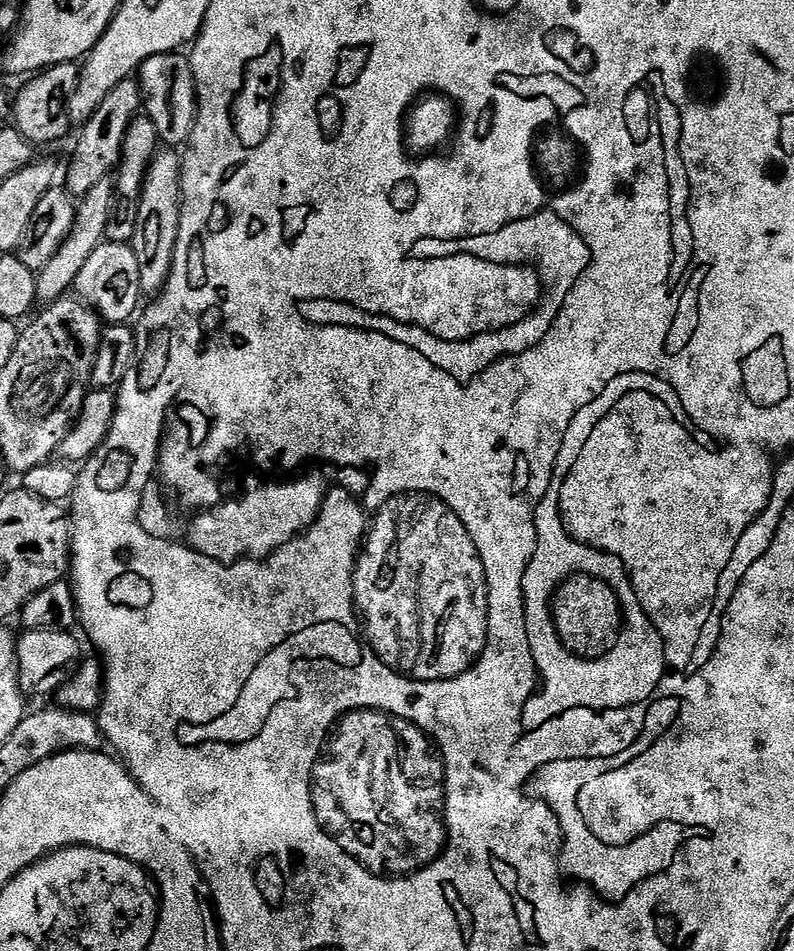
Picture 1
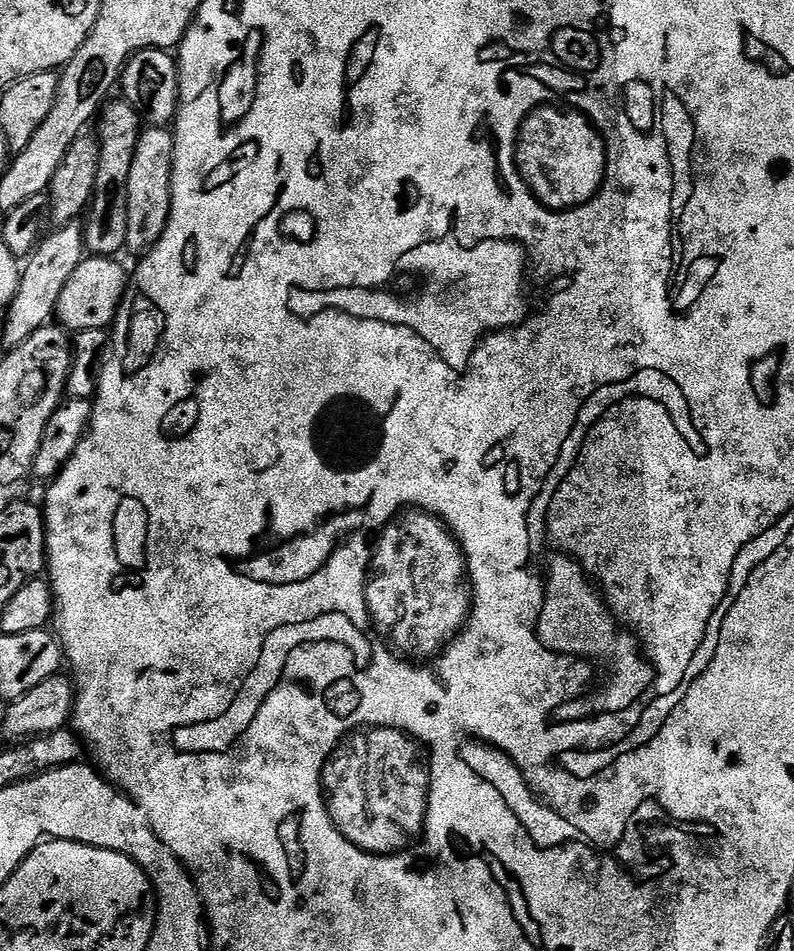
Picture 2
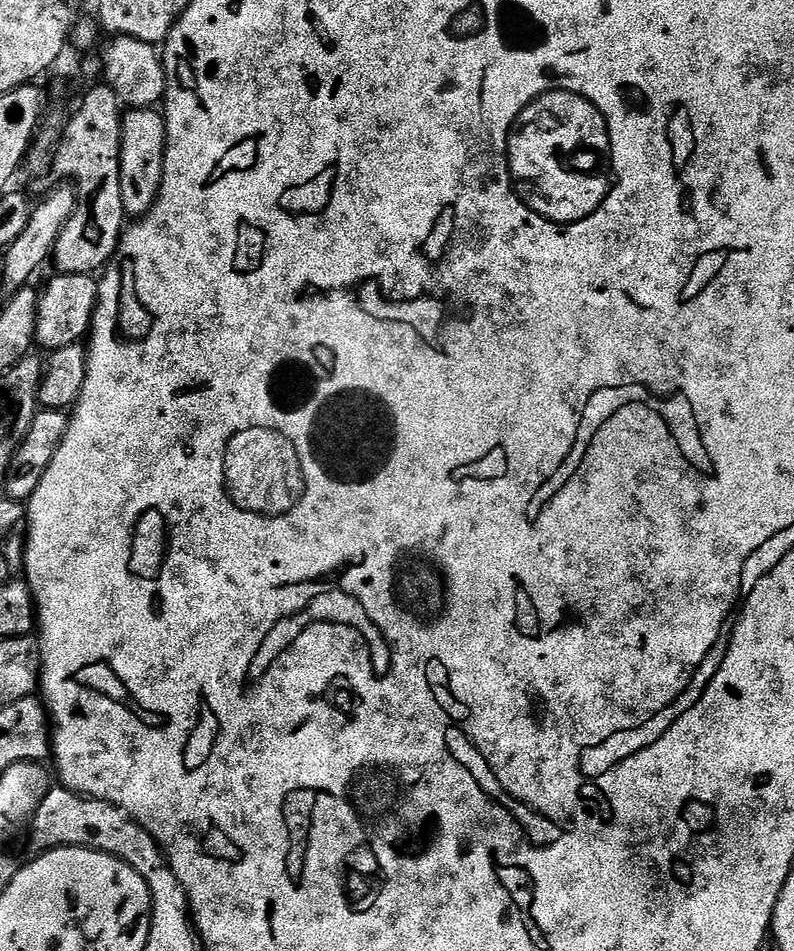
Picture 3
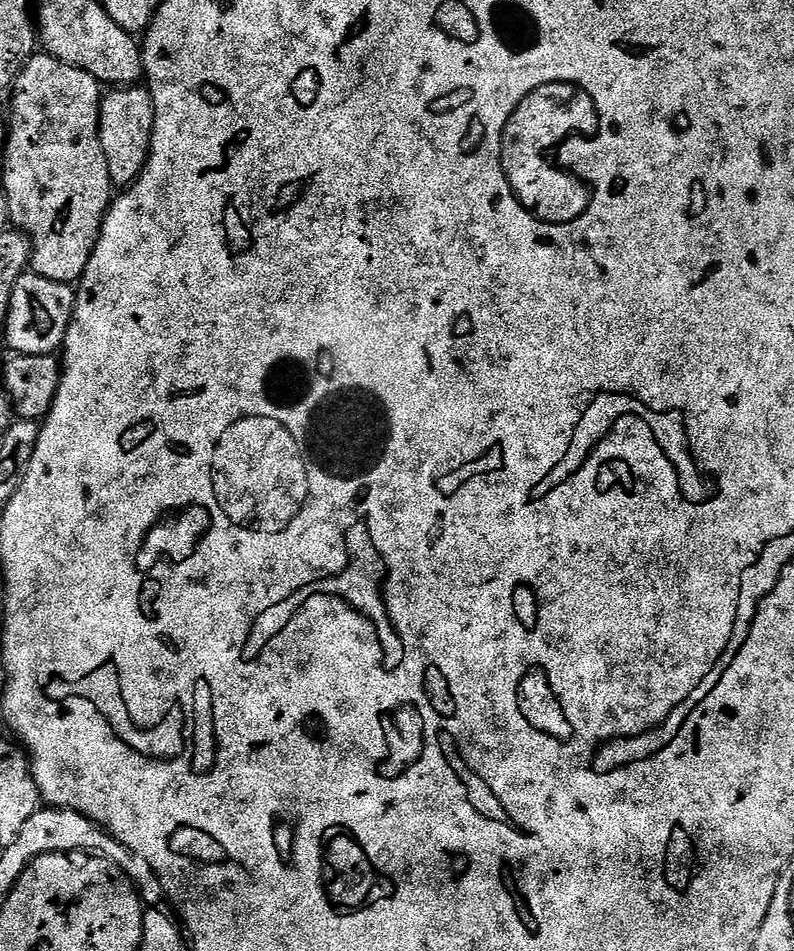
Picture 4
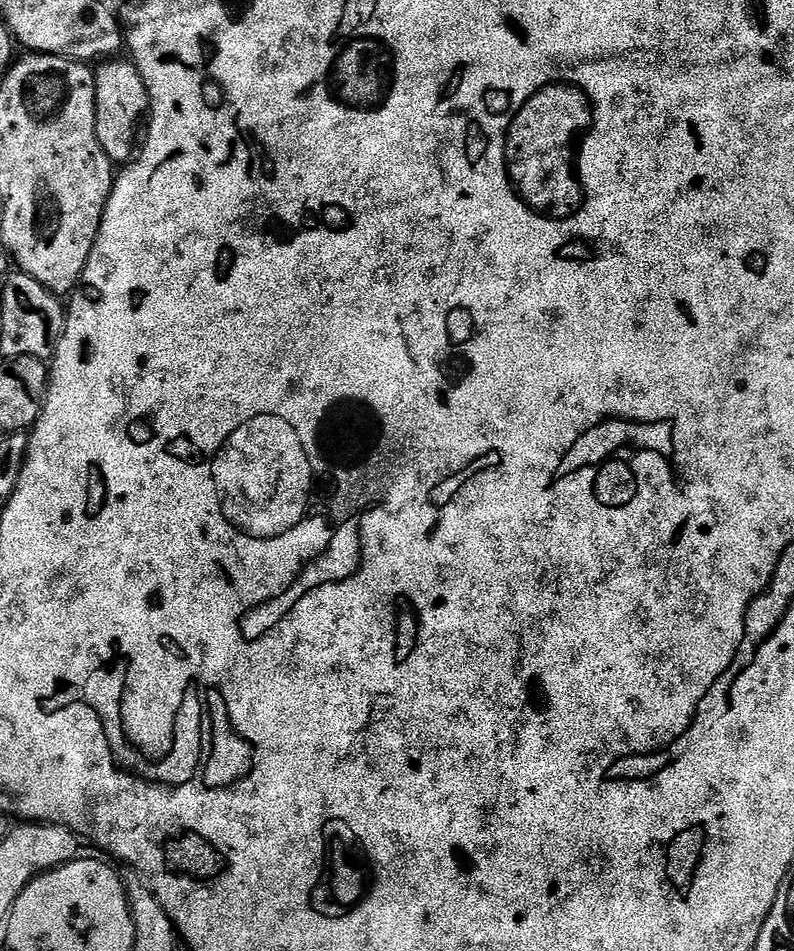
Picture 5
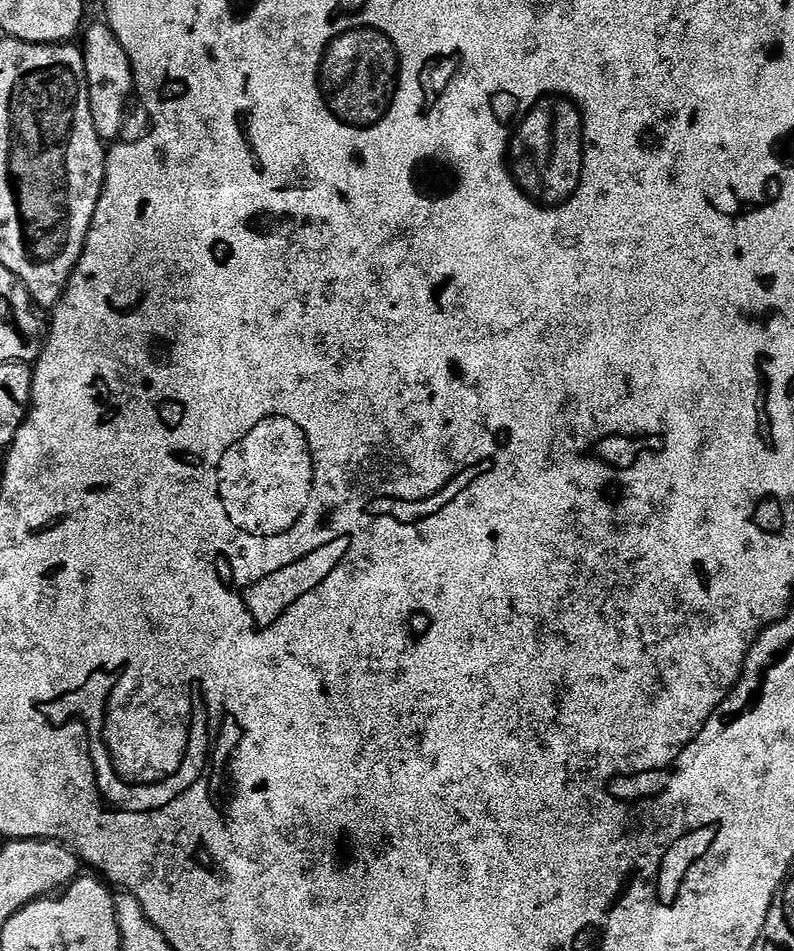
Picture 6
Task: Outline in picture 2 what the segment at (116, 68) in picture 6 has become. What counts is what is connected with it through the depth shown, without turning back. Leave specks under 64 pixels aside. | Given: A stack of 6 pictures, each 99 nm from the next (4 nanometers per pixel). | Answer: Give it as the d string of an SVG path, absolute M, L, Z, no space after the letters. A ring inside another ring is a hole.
M148 126L141 131L134 162L130 164L130 178L126 182L128 233L126 248L130 253L143 254L162 238L170 218L172 205L172 163L176 137L167 127Z

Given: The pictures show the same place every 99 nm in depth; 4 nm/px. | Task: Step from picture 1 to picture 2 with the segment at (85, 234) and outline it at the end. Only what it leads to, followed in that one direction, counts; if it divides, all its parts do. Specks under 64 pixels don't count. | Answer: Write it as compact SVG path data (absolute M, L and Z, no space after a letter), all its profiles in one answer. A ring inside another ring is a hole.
M80 222L57 227L36 245L35 252L27 257L20 273L18 294L6 310L5 316L8 317L4 320L5 349L11 350L22 346L32 334L45 327L55 317L58 298L62 298L62 290L66 282L70 282L70 274L78 270L85 258L84 224Z

